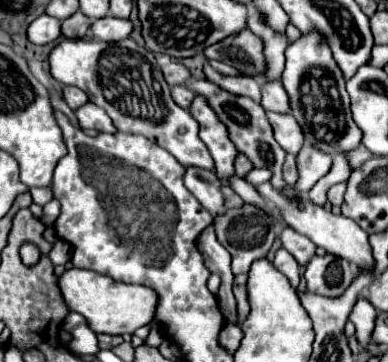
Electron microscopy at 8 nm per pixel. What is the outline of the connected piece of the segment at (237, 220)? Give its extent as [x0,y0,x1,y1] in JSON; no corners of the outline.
[213,204,277,274]

